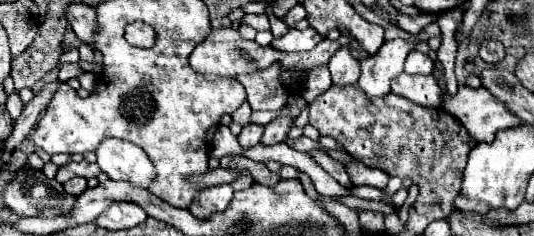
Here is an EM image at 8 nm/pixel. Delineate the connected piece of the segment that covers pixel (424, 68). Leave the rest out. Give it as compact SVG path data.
M416 50L408 54L406 64L404 64L406 74L432 74L432 70L434 70L434 62L426 54L416 52Z

